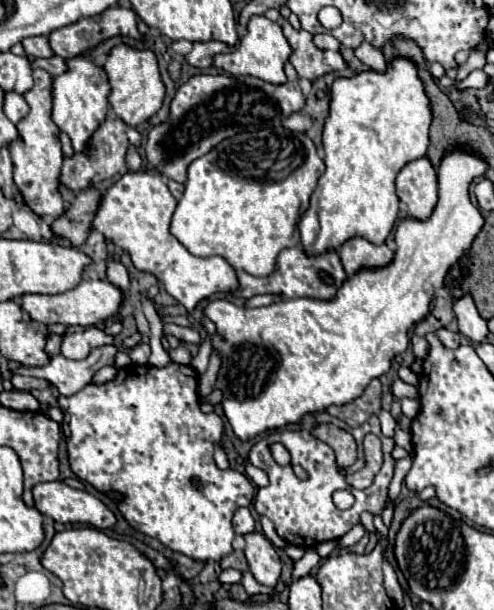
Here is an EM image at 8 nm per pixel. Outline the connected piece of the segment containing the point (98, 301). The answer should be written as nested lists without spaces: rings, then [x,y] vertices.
[[[85,279],[75,289],[59,293],[59,295],[23,295],[19,297],[21,309],[33,319],[43,325],[49,323],[63,323],[63,325],[99,325],[109,317],[117,317],[123,303],[123,293],[111,285],[109,281],[101,279]]]

